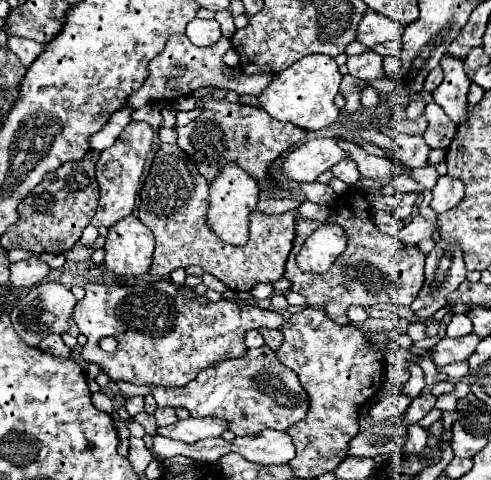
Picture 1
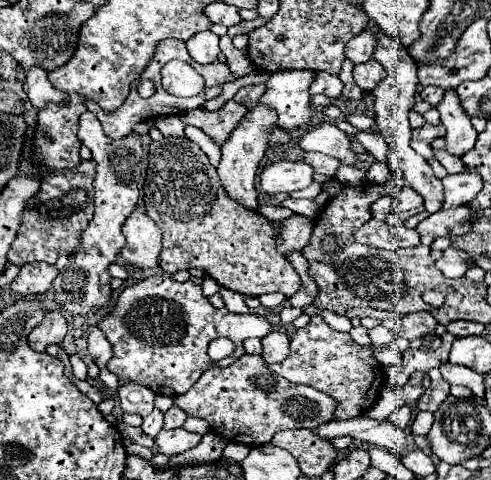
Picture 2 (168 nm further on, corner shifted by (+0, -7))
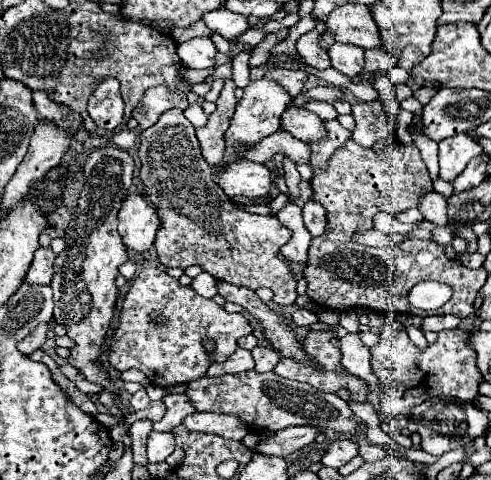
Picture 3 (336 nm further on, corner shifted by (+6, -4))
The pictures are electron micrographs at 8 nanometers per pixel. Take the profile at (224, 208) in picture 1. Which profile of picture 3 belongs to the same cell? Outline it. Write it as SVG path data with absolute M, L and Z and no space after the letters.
M260 78L260 80L252 80L246 88L244 88L244 96L238 100L236 112L230 120L230 128L224 134L224 142L226 142L226 150L224 150L224 164L236 162L240 160L244 152L244 148L250 148L254 144L258 144L262 138L274 134L280 130L280 116L282 112L288 108L290 102L290 94L276 82Z

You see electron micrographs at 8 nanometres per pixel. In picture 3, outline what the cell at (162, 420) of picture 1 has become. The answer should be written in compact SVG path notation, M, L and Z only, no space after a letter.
M168 394L164 398L164 404L166 404L166 414L162 420L154 422L154 430L160 430L160 432L166 432L166 430L174 430L184 416L192 414L194 408L192 404L186 400L184 394Z

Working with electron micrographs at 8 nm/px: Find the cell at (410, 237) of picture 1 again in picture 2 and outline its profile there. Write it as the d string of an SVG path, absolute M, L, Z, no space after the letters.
M460 205L456 209L446 209L430 215L418 223L416 231L420 235L434 233L438 237L464 235L464 231L472 231L472 223L468 223L468 219L472 219L472 211L468 211L468 205Z

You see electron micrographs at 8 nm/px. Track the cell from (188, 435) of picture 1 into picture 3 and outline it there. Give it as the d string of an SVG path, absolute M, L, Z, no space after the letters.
M152 430L150 436L148 436L146 446L148 446L148 460L150 462L162 462L176 448L174 434L172 432L156 432L156 430Z

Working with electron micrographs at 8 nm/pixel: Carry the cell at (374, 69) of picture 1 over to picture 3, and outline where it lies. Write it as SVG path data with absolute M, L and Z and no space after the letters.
M384 48L366 50L366 64L364 64L364 70L366 70L366 72L386 74L392 66L396 66L396 60L394 60L394 56L390 56L390 52L386 52Z

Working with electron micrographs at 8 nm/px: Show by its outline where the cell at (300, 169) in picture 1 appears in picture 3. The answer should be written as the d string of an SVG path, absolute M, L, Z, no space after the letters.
M238 160L226 164L226 170L216 180L222 190L234 196L248 196L248 198L262 198L268 194L270 186L270 170L264 164L254 164L250 160Z

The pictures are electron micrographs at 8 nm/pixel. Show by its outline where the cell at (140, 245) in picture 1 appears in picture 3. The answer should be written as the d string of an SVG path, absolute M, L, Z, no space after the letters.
M130 194L118 212L118 232L126 248L134 252L146 252L158 230L158 218L154 208L142 194Z

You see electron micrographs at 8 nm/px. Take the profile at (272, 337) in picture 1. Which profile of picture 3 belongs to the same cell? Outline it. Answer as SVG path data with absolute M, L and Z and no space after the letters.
M266 344L266 346L256 346L256 348L252 350L252 356L254 356L254 362L256 362L256 368L254 368L254 370L258 370L258 372L268 372L268 370L272 370L272 368L278 364L278 360L282 358L280 352L278 352L274 346L270 346L270 344Z

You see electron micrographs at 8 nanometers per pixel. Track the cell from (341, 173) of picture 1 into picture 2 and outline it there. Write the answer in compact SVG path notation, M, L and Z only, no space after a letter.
M304 153L302 159L316 171L316 173L324 173L324 175L330 175L334 177L336 171L338 171L338 159L332 159L332 157L326 157L326 155L320 155L320 153Z

